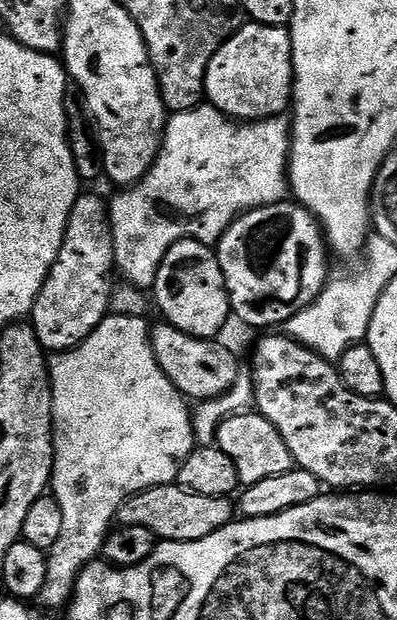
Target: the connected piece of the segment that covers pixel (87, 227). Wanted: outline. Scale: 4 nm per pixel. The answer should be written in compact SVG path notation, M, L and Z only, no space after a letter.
M84 192L73 203L61 251L45 279L45 287L41 287L41 295L37 295L37 303L31 309L29 324L37 331L37 339L44 351L51 355L67 352L77 348L85 339L89 339L89 335L93 335L93 331L109 315L113 292L111 276L114 278L116 273L111 211L108 202L102 201L95 193Z

